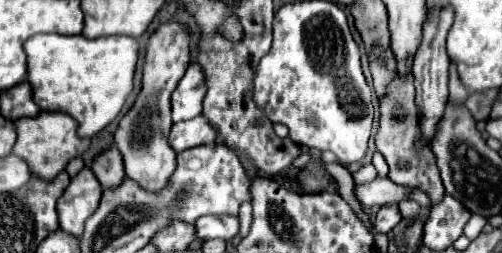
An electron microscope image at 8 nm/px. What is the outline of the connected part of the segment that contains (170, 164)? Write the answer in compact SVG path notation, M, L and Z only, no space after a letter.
M176 22L162 24L148 40L142 92L138 94L132 110L120 120L120 126L114 134L116 146L118 146L120 154L124 156L126 176L130 180L134 180L138 186L142 186L154 194L158 194L168 184L168 180L176 168L176 154L166 142L170 126L172 126L170 96L172 96L178 80L184 76L188 62L190 62L190 54L188 54L186 28Z

